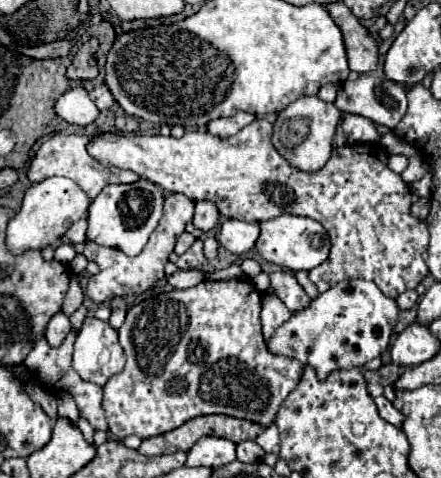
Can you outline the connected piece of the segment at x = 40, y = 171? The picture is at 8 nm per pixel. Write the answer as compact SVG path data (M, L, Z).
M54 135L50 137L36 153L32 167L28 171L30 181L38 183L46 177L54 177L54 175L64 175L74 179L86 193L90 199L94 199L106 185L110 183L134 183L140 179L140 175L134 175L134 171L124 171L118 167L106 167L104 163L98 163L98 159L94 159L88 151L86 151L86 143L90 143L90 137L84 135Z

